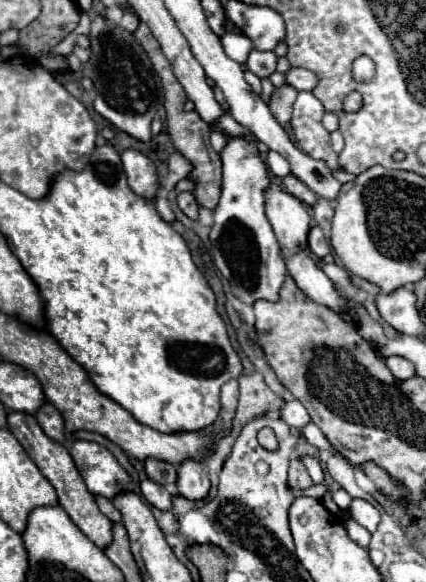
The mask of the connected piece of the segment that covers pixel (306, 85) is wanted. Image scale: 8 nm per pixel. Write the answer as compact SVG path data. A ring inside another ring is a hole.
M301 67L291 69L285 77L287 77L287 83L293 85L297 91L313 91L317 87L317 83L319 83L319 79L317 79L317 75L313 71L301 69Z

